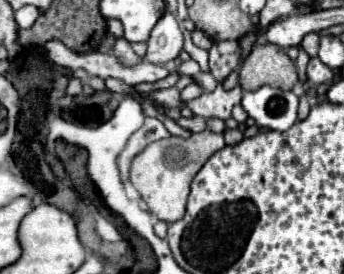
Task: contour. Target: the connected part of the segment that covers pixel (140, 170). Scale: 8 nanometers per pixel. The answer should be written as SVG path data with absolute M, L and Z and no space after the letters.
M210 129L202 133L194 133L186 139L182 137L168 137L150 143L144 151L140 151L130 167L130 181L148 205L148 209L162 221L174 223L184 217L186 211L186 199L190 193L190 183L194 175L200 171L200 167L218 151L222 149L224 133L214 133Z

